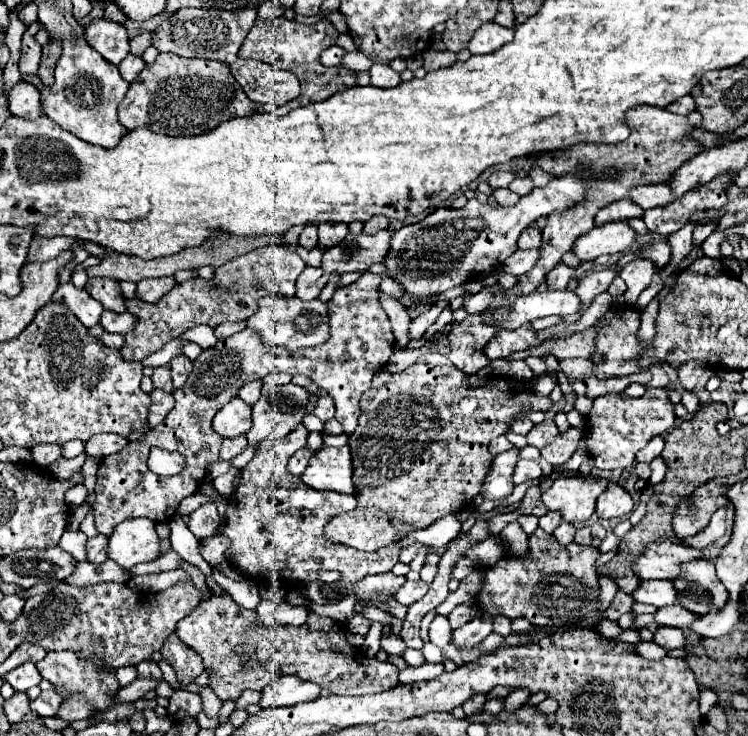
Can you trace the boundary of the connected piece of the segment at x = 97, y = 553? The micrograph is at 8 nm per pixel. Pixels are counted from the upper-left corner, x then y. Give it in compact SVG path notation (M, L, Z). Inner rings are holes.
M97 535L93 539L87 541L87 561L89 563L103 563L107 559L107 537L105 535Z

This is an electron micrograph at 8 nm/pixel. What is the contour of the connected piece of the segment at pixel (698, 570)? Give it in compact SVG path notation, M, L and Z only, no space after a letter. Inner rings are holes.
M707 559L683 563L673 583L679 593L677 603L695 615L705 615L711 607L723 607L729 601L725 585L715 575L715 565Z

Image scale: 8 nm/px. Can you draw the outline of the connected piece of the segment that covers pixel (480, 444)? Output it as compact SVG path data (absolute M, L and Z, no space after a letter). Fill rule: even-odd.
M415 363L411 365L409 369L405 369L403 373L395 373L393 375L393 381L387 383L385 387L381 389L369 389L367 393L363 393L361 397L361 417L359 417L359 425L355 429L355 433L349 435L349 447L351 447L351 463L353 463L353 481L355 481L355 493L357 493L357 507L353 511L347 511L347 513L339 513L335 515L325 533L327 533L327 539L329 541L335 541L339 545L349 545L349 547L355 547L359 551L377 551L381 547L387 547L395 541L399 541L401 537L405 537L407 533L415 531L415 529L427 529L431 523L435 523L437 519L449 515L449 513L459 513L463 509L469 507L469 503L473 501L475 495L479 495L479 489L483 485L483 477L487 477L487 469L491 469L491 461L493 457L489 455L487 447L489 443L507 433L509 427L511 427L511 421L515 415L527 415L525 413L525 407L531 407L531 409L537 409L537 411L547 411L553 403L549 397L541 397L541 395L535 395L535 393L529 393L527 389L527 383L525 381L517 381L517 379L505 379L505 377L497 377L497 379L487 379L485 385L481 387L465 387L465 383L469 381L469 375L461 373L455 365L447 363L447 365L439 365L439 367L427 367L423 363Z

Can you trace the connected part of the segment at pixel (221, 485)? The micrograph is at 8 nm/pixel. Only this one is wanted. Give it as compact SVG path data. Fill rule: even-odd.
M231 469L229 473L217 477L217 479L213 481L213 487L215 487L223 497L229 497L229 495L237 489L237 485L239 485L239 477L241 477L241 473L239 473L237 469Z

